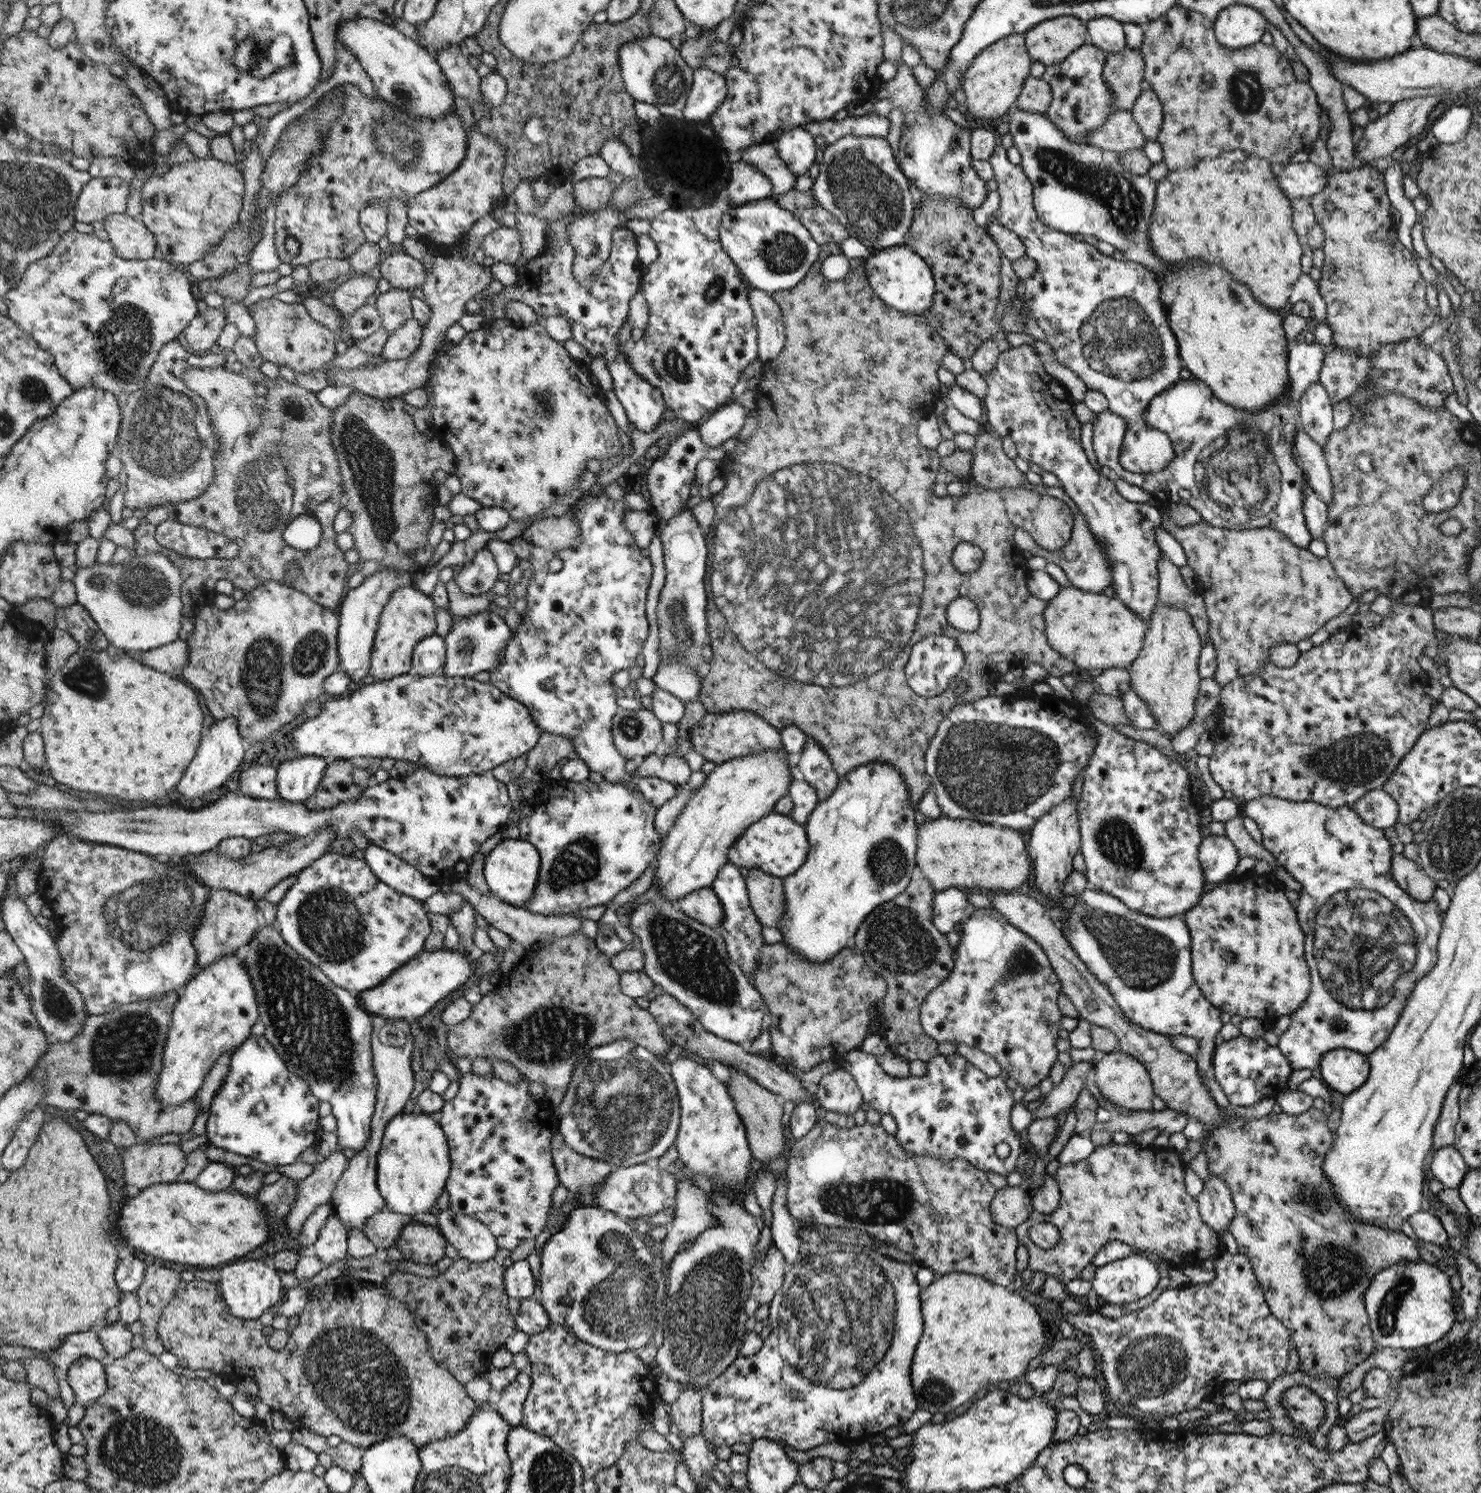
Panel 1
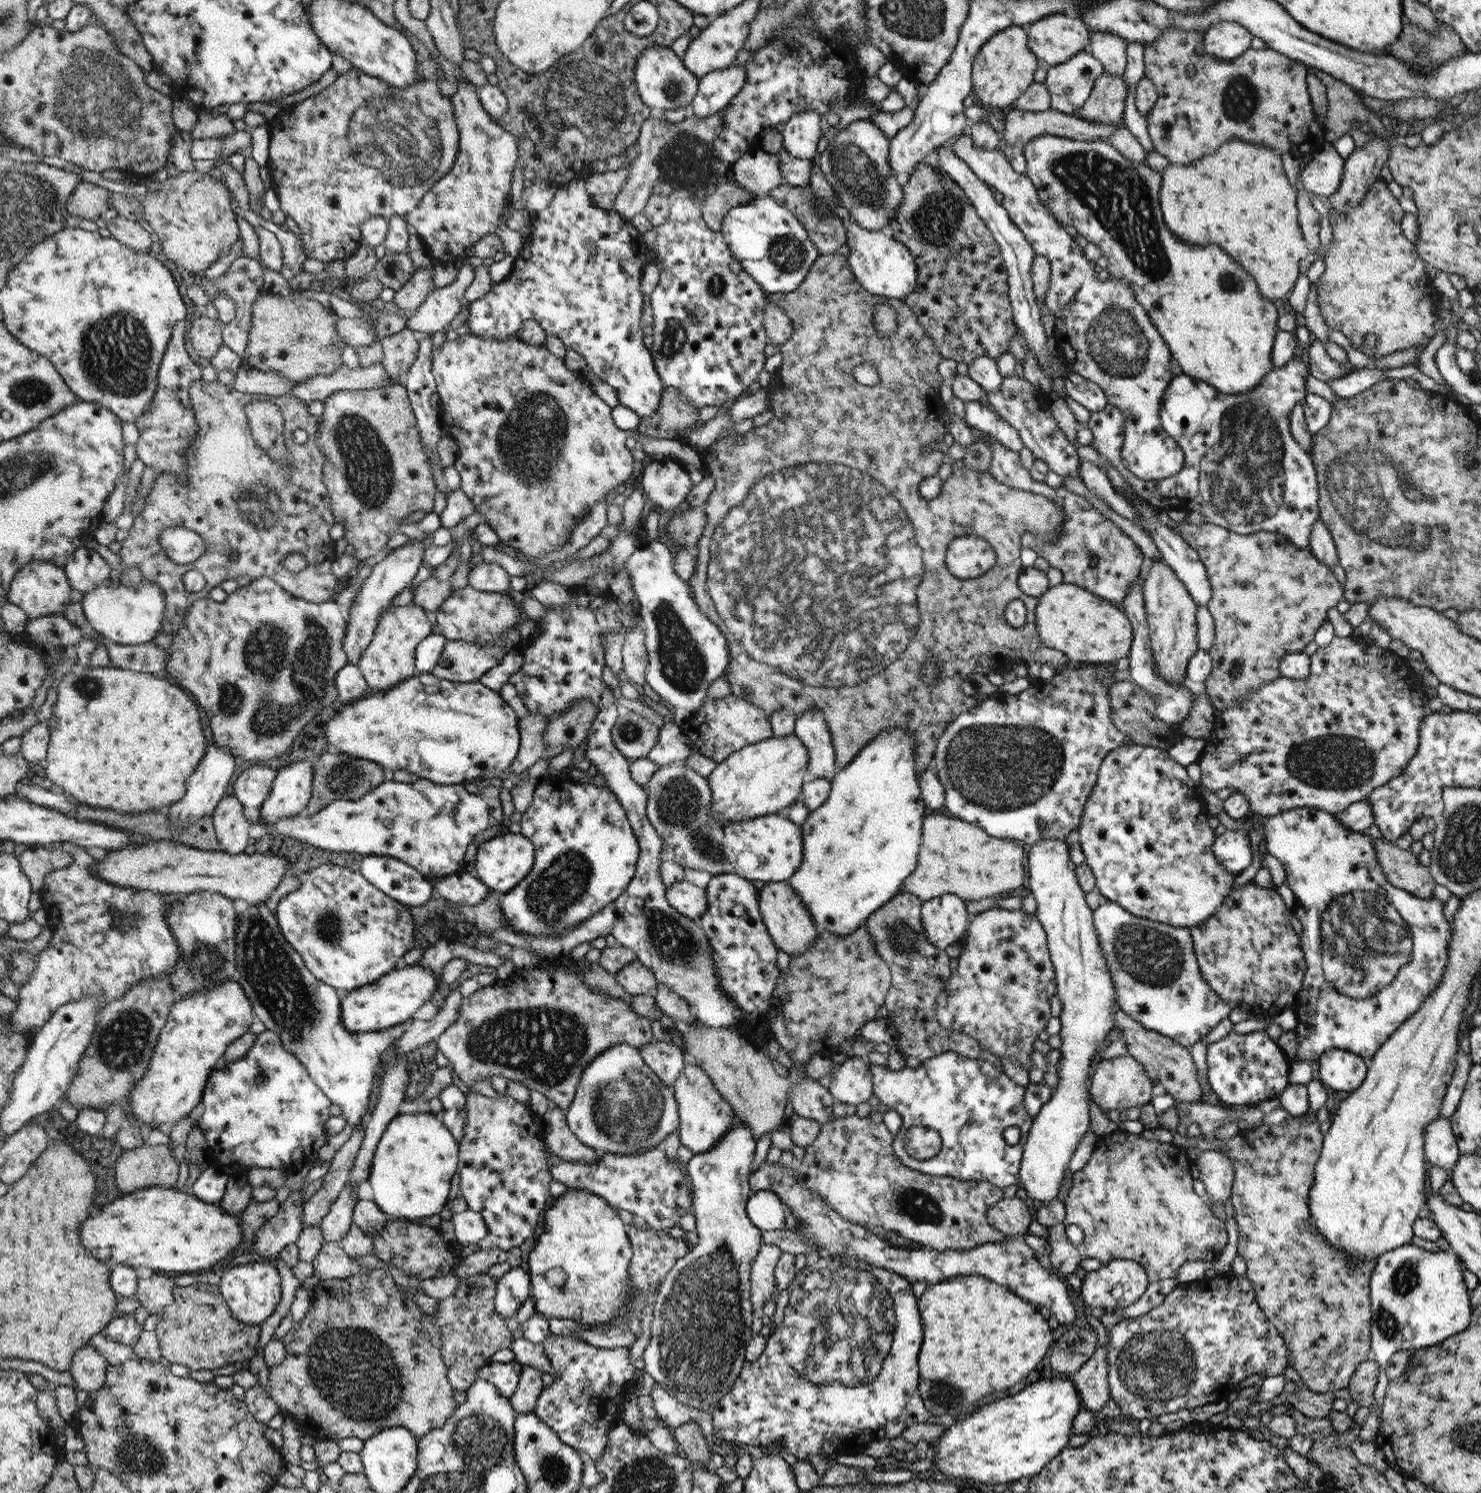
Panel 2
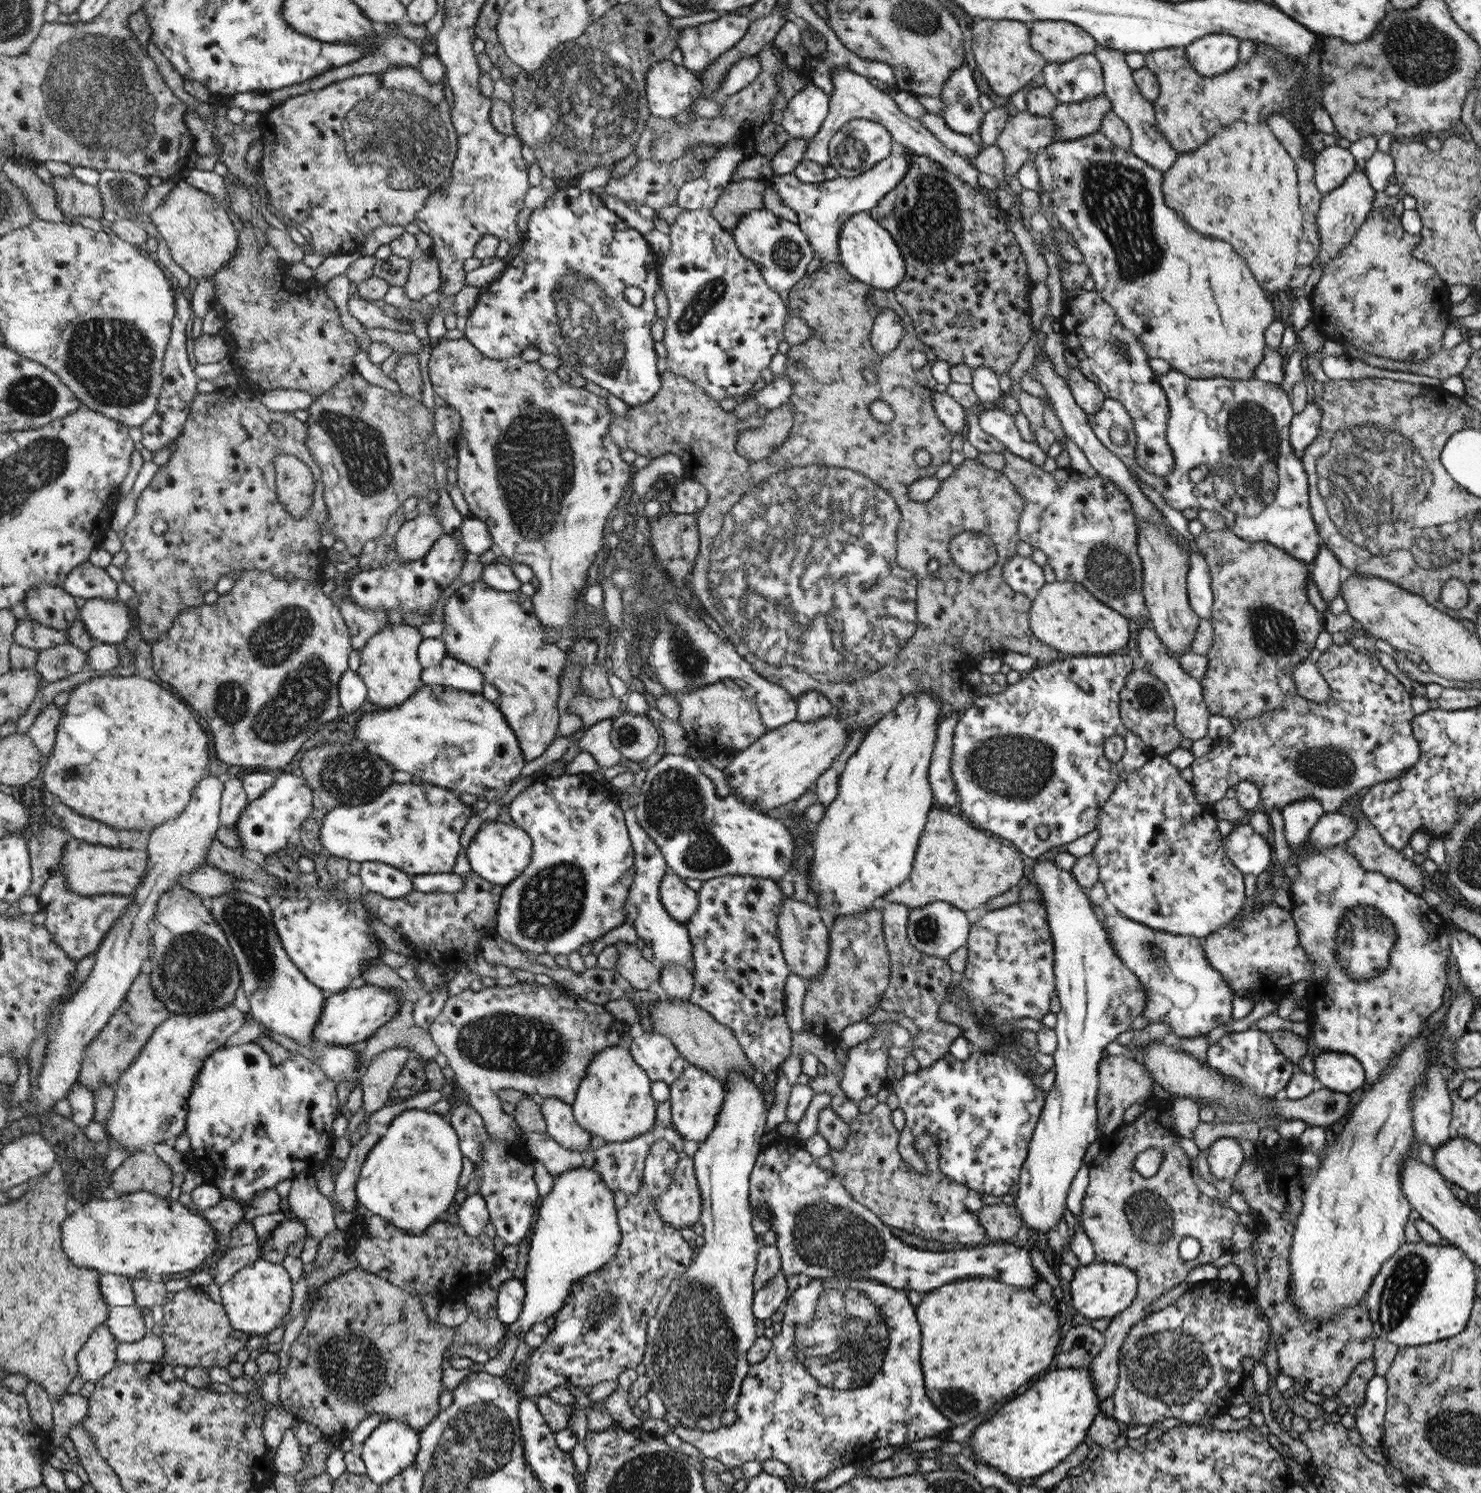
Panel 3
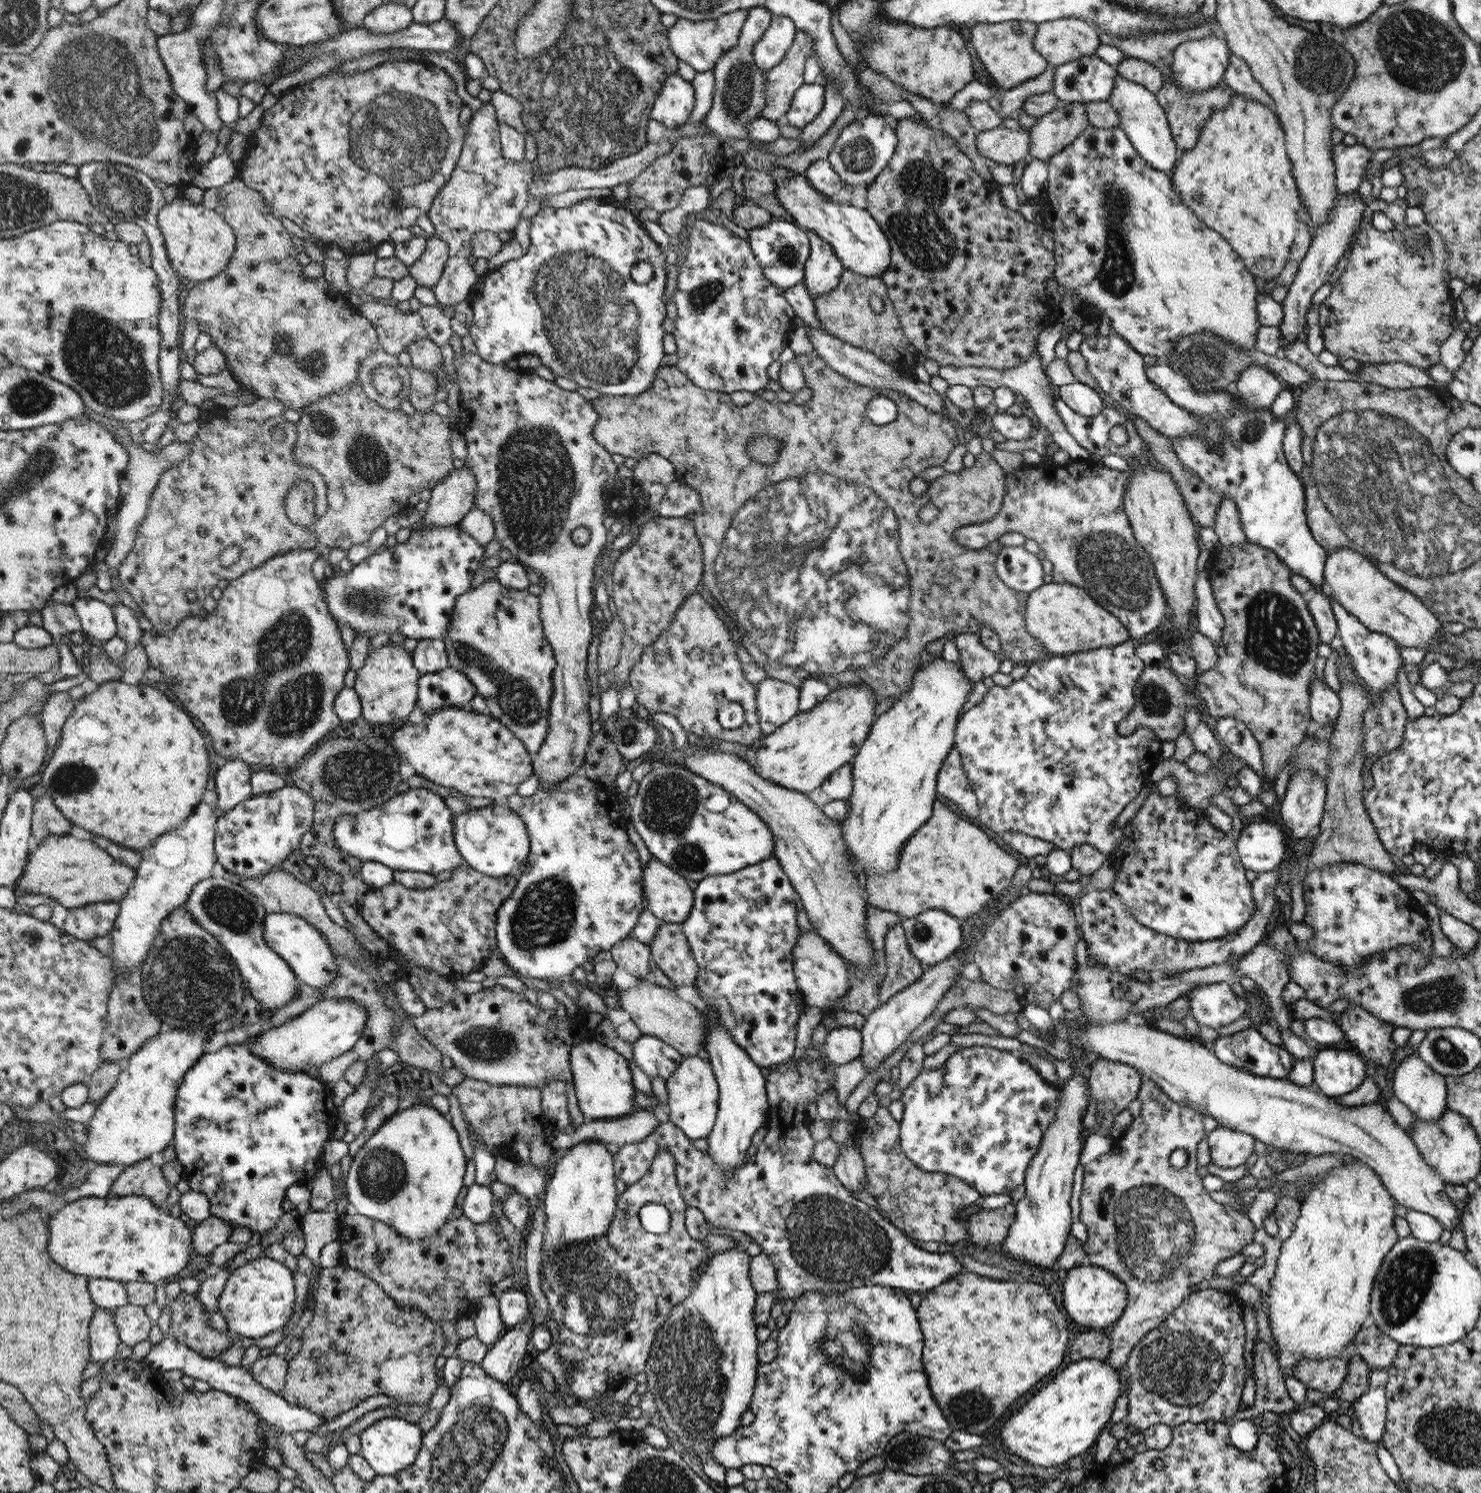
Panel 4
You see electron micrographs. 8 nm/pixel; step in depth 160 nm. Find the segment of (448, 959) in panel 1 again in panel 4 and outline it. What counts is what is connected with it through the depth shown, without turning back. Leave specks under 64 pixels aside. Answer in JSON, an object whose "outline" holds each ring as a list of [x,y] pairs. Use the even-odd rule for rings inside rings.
{"outline":[[[351,998],[324,999],[284,1023],[255,1034],[251,1053],[280,1070],[307,1072],[310,1066],[321,1066],[350,1051],[363,1035],[366,1019],[367,1012],[359,1001]]]}

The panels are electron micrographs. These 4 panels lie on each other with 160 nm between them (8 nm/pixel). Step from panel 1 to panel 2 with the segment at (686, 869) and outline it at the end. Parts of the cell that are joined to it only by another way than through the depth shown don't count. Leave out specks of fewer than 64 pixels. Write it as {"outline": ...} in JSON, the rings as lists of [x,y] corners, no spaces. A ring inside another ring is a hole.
{"outline":[[[772,736],[730,754],[709,776],[713,792],[711,815],[719,821],[741,821],[777,813],[800,799],[807,780],[809,748],[798,736]]]}

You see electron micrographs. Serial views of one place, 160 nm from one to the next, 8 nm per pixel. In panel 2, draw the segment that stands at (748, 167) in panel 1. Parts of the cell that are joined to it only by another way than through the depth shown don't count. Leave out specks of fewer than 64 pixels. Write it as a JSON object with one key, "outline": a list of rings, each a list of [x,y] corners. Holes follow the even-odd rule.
{"outline":[[[754,147],[741,156],[729,168],[734,176],[734,182],[754,196],[765,196],[777,186],[784,184],[780,172],[780,153],[767,153]]]}

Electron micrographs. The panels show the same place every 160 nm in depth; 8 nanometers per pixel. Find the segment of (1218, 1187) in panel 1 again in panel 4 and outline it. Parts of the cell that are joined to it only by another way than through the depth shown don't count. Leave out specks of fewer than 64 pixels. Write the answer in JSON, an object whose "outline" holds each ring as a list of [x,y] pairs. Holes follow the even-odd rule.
{"outline":[[[1216,1127],[1206,1136],[1211,1162],[1220,1168],[1245,1164],[1254,1152],[1254,1137],[1226,1127]]]}

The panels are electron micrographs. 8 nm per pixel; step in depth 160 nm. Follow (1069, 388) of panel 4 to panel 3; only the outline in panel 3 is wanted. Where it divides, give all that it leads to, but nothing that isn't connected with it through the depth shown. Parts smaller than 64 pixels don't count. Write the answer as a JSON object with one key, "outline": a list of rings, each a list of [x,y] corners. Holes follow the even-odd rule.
{"outline":[[[1078,368],[1070,369],[1068,377],[1070,392],[1076,404],[1088,415],[1096,414],[1103,405],[1105,396],[1098,385],[1088,380]]]}

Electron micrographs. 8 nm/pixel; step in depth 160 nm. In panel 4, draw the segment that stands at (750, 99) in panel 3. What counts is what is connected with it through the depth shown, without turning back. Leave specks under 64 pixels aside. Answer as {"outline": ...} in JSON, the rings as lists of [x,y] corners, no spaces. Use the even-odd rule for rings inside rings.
{"outline":[[[798,30],[796,41],[783,62],[766,73],[767,103],[761,117],[777,121],[788,112],[795,92],[804,84],[806,57],[814,55],[814,52],[815,40],[806,31]]]}

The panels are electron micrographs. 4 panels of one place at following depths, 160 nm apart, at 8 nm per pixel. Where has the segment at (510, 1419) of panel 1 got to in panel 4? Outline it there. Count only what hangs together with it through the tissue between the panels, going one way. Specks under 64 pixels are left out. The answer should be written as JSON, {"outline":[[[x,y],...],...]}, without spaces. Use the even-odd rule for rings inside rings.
{"outline":[[[661,1150],[654,1154],[648,1173],[638,1182],[626,1186],[606,1236],[574,1244],[555,1256],[553,1263],[544,1261],[541,1264],[541,1289],[560,1328],[558,1354],[564,1380],[578,1401],[587,1402],[601,1397],[608,1385],[644,1371],[657,1332],[670,1317],[670,1310],[691,1294],[693,1270],[704,1265],[710,1251],[703,1245],[703,1240],[696,1241],[689,1236],[685,1225],[686,1210],[687,1204],[684,1204],[676,1178],[674,1157],[669,1150]],[[646,1204],[662,1204],[668,1208],[671,1222],[668,1232],[660,1236],[644,1230],[638,1216],[640,1208]]]}

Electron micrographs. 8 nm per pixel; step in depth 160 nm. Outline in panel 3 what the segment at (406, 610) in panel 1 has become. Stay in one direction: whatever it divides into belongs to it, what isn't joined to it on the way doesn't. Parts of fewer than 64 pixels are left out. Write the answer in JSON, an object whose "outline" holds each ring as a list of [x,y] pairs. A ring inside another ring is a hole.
{"outline":[[[402,622],[399,625],[387,624],[361,650],[360,666],[356,671],[367,686],[368,702],[378,706],[378,710],[400,707],[424,686],[424,668],[418,655],[419,644],[422,642],[417,626]]]}

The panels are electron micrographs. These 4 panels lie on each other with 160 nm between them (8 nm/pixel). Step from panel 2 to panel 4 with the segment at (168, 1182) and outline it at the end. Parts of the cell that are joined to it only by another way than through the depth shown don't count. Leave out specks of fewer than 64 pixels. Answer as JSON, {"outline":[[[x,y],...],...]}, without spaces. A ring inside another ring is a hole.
{"outline":[[[146,1159],[124,1169],[111,1187],[110,1196],[147,1197],[156,1207],[162,1207],[162,1202],[168,1198],[168,1192],[170,1188],[162,1176],[162,1170],[158,1166],[152,1166],[150,1159]]]}

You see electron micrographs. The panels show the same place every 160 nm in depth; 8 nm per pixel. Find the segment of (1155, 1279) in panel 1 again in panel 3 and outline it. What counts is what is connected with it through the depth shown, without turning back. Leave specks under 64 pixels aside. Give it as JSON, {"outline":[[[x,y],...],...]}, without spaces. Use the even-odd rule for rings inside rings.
{"outline":[[[1094,1262],[1087,1265],[1078,1265],[1070,1283],[1072,1304],[1078,1313],[1087,1319],[1100,1320],[1113,1319],[1120,1312],[1132,1306],[1132,1301],[1137,1293],[1138,1279],[1135,1272],[1121,1264]]]}

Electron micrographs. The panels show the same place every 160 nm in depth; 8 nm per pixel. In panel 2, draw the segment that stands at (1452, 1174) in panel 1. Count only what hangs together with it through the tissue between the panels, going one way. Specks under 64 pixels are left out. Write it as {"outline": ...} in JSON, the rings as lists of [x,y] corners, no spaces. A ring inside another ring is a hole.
{"outline":[[[1441,1114],[1432,1119],[1424,1131],[1424,1152],[1428,1162],[1446,1169],[1450,1176],[1458,1157],[1459,1148],[1451,1122]]]}

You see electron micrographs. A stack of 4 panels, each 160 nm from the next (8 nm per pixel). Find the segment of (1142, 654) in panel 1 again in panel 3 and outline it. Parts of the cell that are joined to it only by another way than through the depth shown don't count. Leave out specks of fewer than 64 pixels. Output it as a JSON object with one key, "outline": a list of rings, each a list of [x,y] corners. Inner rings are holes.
{"outline":[[[1137,520],[1139,526],[1137,547],[1143,564],[1143,595],[1147,604],[1150,621],[1154,626],[1158,638],[1171,650],[1172,656],[1178,658],[1182,653],[1189,652],[1196,629],[1201,618],[1192,610],[1189,605],[1187,593],[1187,574],[1189,571],[1189,554],[1171,537],[1172,526],[1159,531],[1150,521]]]}

